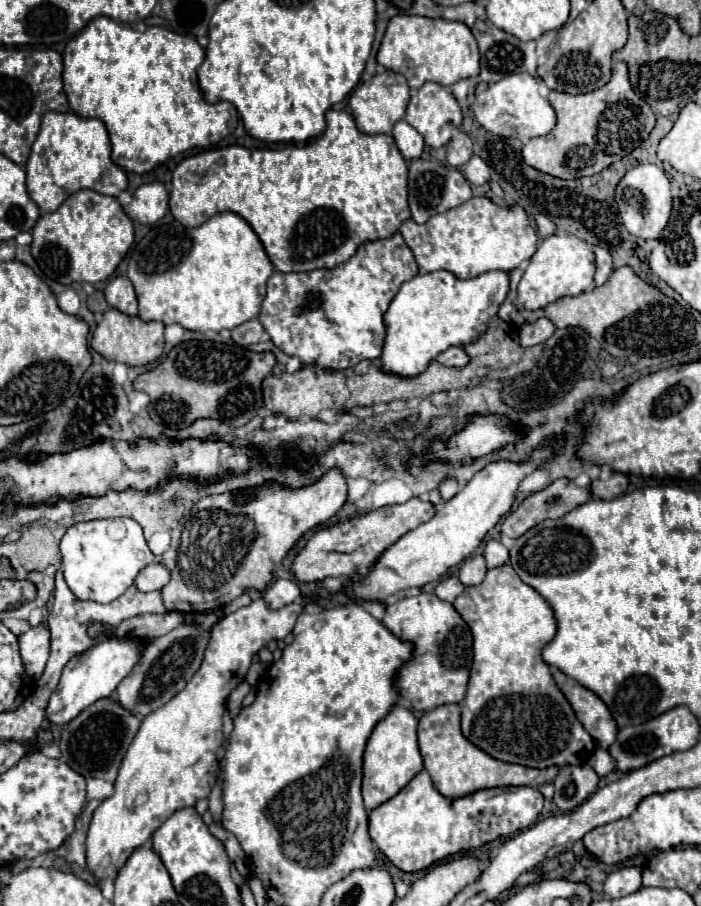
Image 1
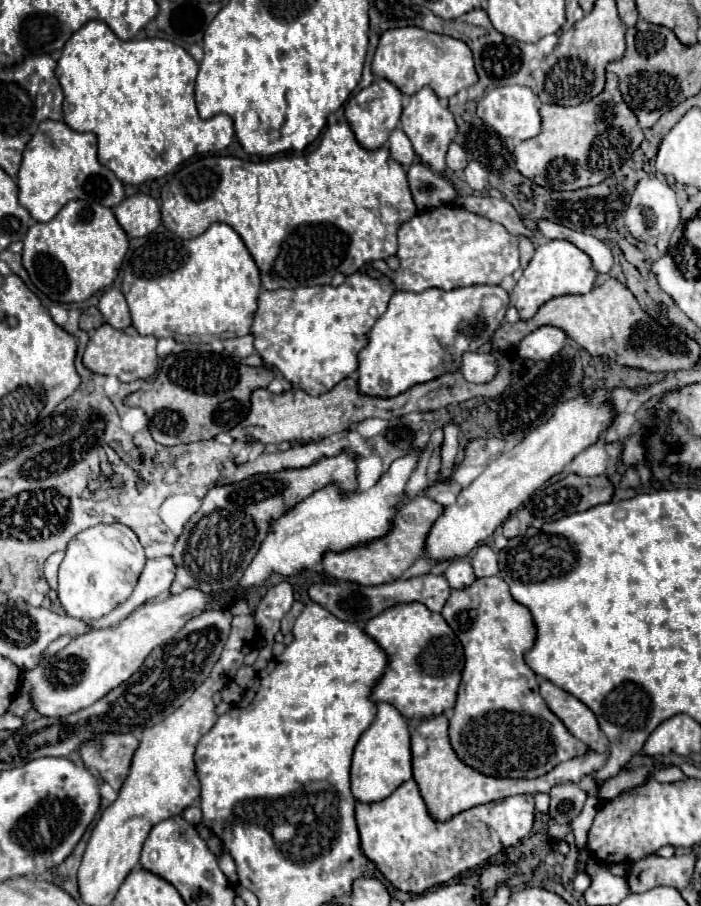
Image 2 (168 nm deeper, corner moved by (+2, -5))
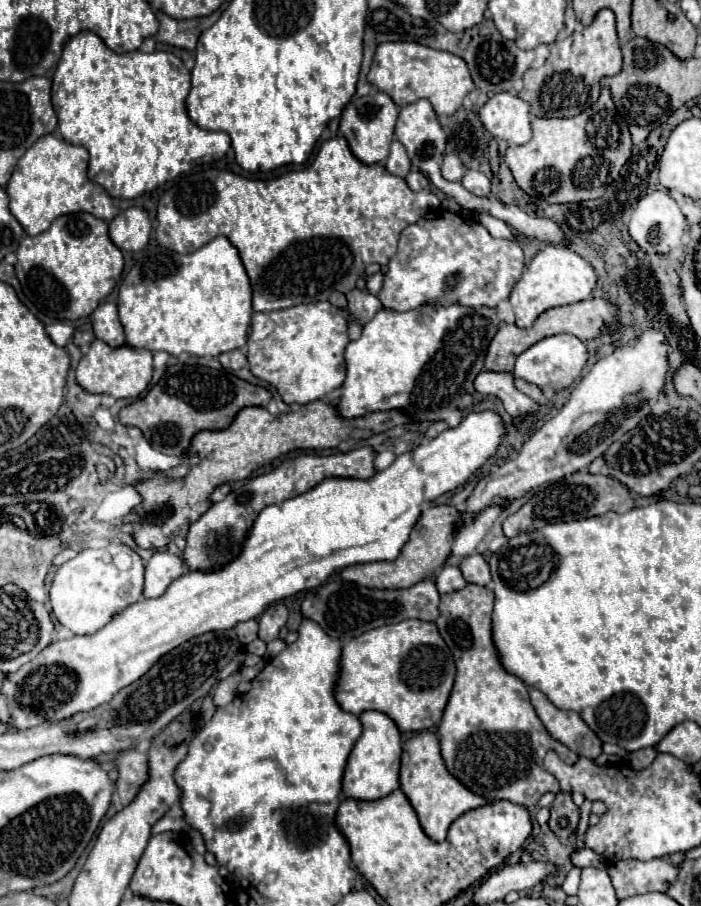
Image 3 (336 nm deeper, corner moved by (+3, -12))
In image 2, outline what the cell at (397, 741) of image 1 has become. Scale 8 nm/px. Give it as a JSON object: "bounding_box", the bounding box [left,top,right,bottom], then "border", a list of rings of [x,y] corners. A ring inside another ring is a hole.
{"bounding_box":[350,702,412,802],"border":[[[386,702],[376,704],[378,714],[374,722],[368,726],[368,730],[360,736],[352,768],[350,768],[350,782],[352,782],[352,794],[360,802],[378,802],[388,798],[400,784],[412,778],[412,762],[410,762],[410,732],[404,716]]]}

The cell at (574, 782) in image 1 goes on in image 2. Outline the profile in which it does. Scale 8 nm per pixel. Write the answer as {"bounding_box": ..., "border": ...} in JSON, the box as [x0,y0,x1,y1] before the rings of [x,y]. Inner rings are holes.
{"bounding_box":[550,782,586,826],"border":[[[574,782],[558,784],[550,790],[550,818],[560,824],[568,826],[580,812],[586,802],[586,792],[582,792]]]}

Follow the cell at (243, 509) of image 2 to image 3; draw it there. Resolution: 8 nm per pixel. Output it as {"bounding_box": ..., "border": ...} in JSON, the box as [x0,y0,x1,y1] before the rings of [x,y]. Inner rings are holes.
{"bounding_box":[183,447,375,571],"border":[[[359,447],[346,453],[321,455],[318,453],[301,454],[301,457],[283,461],[275,471],[257,475],[253,479],[247,479],[243,485],[235,487],[223,501],[213,503],[191,527],[185,537],[187,545],[183,551],[183,561],[189,567],[189,571],[219,571],[225,565],[229,565],[233,559],[237,559],[243,551],[243,543],[257,519],[257,515],[275,503],[283,503],[285,499],[297,497],[309,489],[313,489],[317,483],[329,479],[329,477],[345,477],[345,479],[369,479],[375,475],[373,471],[373,457],[375,451],[371,447]]]}

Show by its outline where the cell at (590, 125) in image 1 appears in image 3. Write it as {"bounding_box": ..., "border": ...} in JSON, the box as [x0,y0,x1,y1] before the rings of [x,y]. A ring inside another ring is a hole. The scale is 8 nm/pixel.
{"bounding_box":[505,87,631,203],"border":[[[609,87],[601,89],[601,97],[593,107],[571,119],[533,117],[531,125],[531,141],[521,147],[509,147],[505,163],[527,195],[541,197],[547,203],[575,203],[601,197],[631,157],[631,133],[617,115]]]}

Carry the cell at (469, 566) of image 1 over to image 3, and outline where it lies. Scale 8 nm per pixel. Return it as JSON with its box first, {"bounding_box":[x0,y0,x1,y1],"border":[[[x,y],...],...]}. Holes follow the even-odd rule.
{"bounding_box":[435,567,467,593],"border":[[[443,567],[435,579],[439,593],[453,593],[467,585],[459,567]]]}

